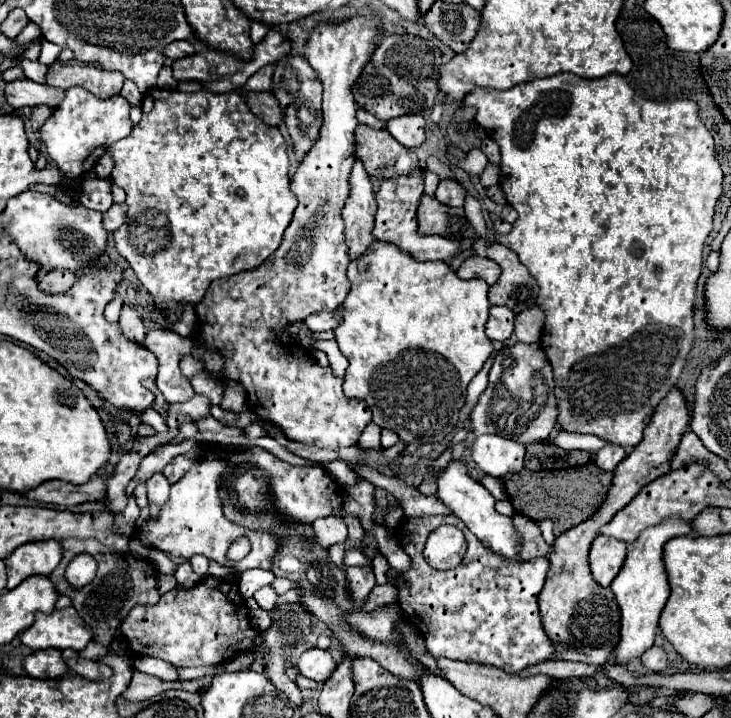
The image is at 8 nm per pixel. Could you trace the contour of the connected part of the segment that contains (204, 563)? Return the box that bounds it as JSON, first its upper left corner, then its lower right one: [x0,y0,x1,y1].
[190,555,211,579]

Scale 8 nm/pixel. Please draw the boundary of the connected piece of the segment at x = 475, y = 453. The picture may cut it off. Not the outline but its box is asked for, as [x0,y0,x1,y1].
[472,436,524,474]

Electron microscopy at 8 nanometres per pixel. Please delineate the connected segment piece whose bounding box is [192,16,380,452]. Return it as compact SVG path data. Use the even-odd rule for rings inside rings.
M356 16L338 26L320 24L308 44L304 58L316 70L322 86L322 126L316 144L308 150L306 160L302 160L298 172L292 178L292 190L298 196L298 208L290 226L284 232L284 240L278 250L254 272L240 272L230 278L218 278L208 286L208 292L200 304L194 306L200 322L200 336L194 342L192 356L202 362L204 370L218 380L234 380L246 388L250 410L264 422L272 422L282 428L284 436L294 442L302 442L306 446L318 446L328 450L342 450L350 446L358 446L360 434L372 422L372 412L366 404L356 400L346 400L342 392L342 378L334 378L332 370L326 370L314 362L314 358L306 350L288 350L292 344L292 336L286 332L288 324L302 322L306 316L322 310L338 308L348 292L350 280L346 278L346 268L352 262L348 256L348 246L344 238L344 222L342 208L350 194L350 170L354 166L354 128L358 126L356 110L352 96L352 84L362 72L362 64L370 60L374 52L374 38L378 32L380 20L376 16ZM248 308L260 310L260 320L250 322L244 318Z

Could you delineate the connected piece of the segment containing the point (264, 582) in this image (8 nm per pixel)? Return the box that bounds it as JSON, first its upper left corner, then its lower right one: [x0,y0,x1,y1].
[238,570,274,598]

